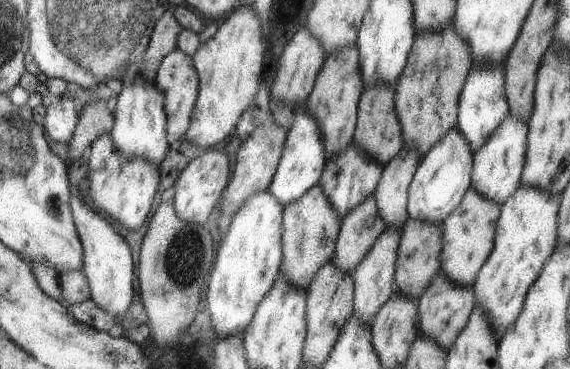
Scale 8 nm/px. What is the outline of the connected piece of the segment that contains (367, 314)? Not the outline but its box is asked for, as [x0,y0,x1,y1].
[352,227,402,325]

